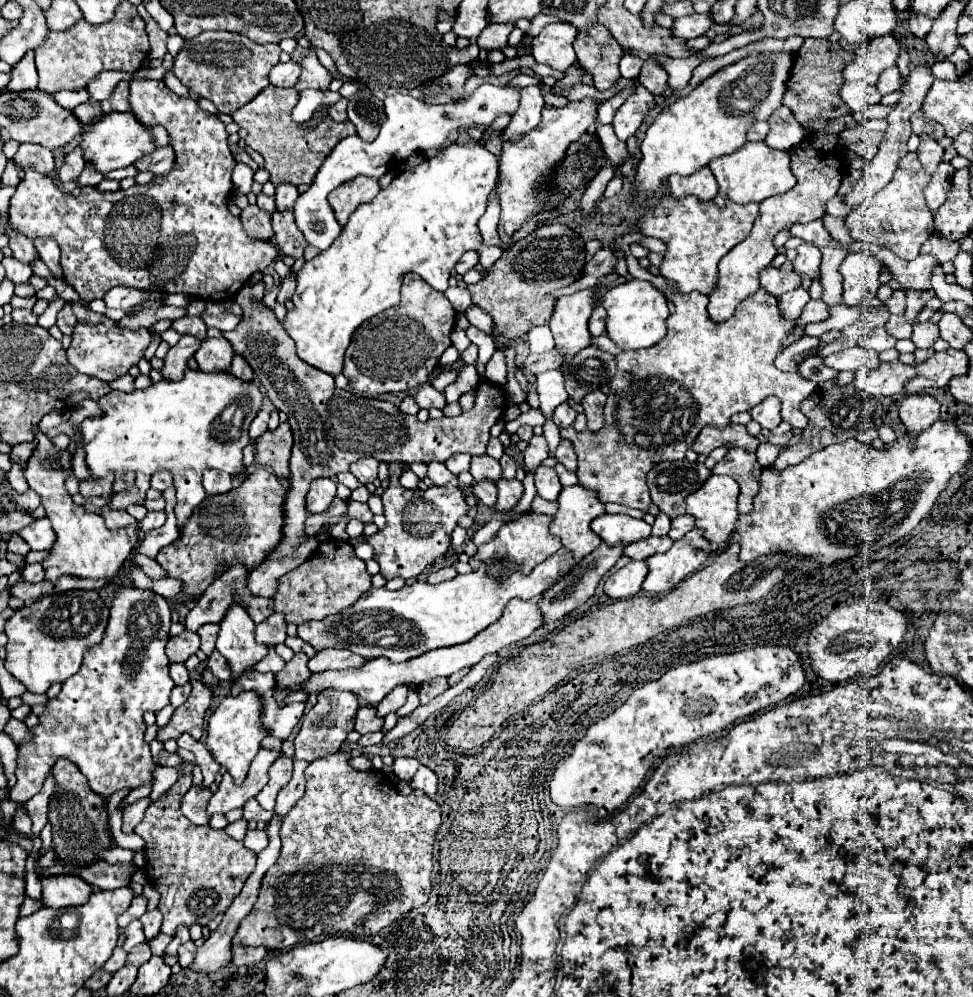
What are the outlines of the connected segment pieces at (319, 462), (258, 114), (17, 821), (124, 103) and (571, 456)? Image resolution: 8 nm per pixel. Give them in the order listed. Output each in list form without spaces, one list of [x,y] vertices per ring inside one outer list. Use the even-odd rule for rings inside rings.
[[[246,283],[234,297],[244,311],[244,319],[234,331],[226,331],[224,337],[232,343],[234,351],[248,361],[256,381],[266,389],[274,407],[288,415],[288,423],[294,433],[290,491],[282,507],[282,539],[246,579],[252,595],[272,599],[278,591],[280,577],[304,563],[318,547],[318,539],[306,535],[304,531],[304,521],[308,517],[304,497],[312,479],[336,477],[340,471],[348,471],[350,463],[362,457],[374,457],[386,463],[444,463],[456,453],[486,453],[490,427],[504,415],[506,397],[502,389],[486,381],[476,387],[476,403],[470,411],[460,413],[458,417],[440,417],[420,423],[414,415],[400,413],[398,407],[388,401],[358,397],[346,389],[338,389],[332,375],[316,367],[308,367],[308,363],[296,355],[292,337],[284,331],[274,307],[268,307],[262,299],[254,301],[252,285],[254,283]]]
[[[268,85],[250,103],[246,103],[240,111],[236,111],[232,115],[232,119],[248,131],[246,143],[266,159],[264,169],[270,173],[272,185],[282,185],[282,183],[290,183],[296,187],[302,183],[310,185],[316,177],[316,171],[324,163],[324,159],[330,155],[330,151],[344,137],[348,137],[356,131],[350,121],[336,123],[330,117],[324,119],[324,123],[320,123],[320,127],[316,127],[316,131],[304,131],[290,117],[296,101],[298,101],[296,89]]]
[[[18,805],[16,813],[14,813],[14,827],[16,827],[20,833],[24,833],[24,835],[32,835],[30,825],[32,825],[32,823],[30,823],[30,815],[26,813],[24,805]]]
[[[120,81],[116,87],[114,87],[114,91],[112,91],[112,95],[106,99],[106,101],[102,101],[100,105],[102,105],[102,111],[104,113],[112,113],[112,111],[130,111],[130,103],[128,103],[128,81]]]
[[[562,439],[558,449],[556,449],[556,455],[554,455],[568,471],[576,471],[576,453],[574,453],[574,447],[572,447],[572,441],[568,439]]]

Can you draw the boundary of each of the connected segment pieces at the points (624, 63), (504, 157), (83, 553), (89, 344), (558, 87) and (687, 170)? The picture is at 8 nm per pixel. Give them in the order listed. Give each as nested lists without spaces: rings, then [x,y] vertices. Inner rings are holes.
[[[626,53],[626,55],[620,59],[620,75],[622,75],[622,77],[628,77],[628,79],[638,77],[642,65],[644,65],[644,59],[642,59],[642,57]]]
[[[582,99],[582,101],[572,101],[568,107],[558,107],[558,109],[544,109],[542,111],[542,121],[536,129],[532,129],[524,139],[518,143],[504,143],[502,145],[502,155],[500,155],[500,205],[502,205],[502,215],[498,223],[498,235],[504,245],[510,243],[512,235],[532,217],[542,209],[542,203],[536,199],[540,195],[542,199],[548,197],[546,191],[546,181],[560,161],[564,157],[564,151],[568,143],[576,141],[586,129],[594,123],[598,103],[594,99]]]
[[[36,429],[38,449],[28,461],[26,467],[26,481],[30,489],[34,489],[42,497],[42,505],[46,509],[46,517],[52,521],[56,531],[56,545],[50,549],[50,557],[42,561],[46,571],[46,581],[54,583],[64,575],[80,577],[80,579],[106,579],[106,583],[114,583],[124,571],[126,563],[132,559],[132,553],[138,543],[138,525],[122,527],[120,531],[110,531],[104,525],[104,519],[96,513],[86,513],[80,505],[72,503],[64,487],[64,479],[70,475],[70,451],[60,451],[52,445],[52,441],[38,433]]]
[[[109,318],[94,327],[77,322],[71,337],[72,342],[66,355],[68,355],[68,361],[72,363],[72,367],[76,367],[76,371],[80,371],[80,373],[86,373],[86,375],[96,377],[106,383],[112,383],[114,379],[126,375],[128,369],[144,357],[144,351],[152,341],[148,329],[142,328],[138,331],[122,329]]]
[[[574,63],[566,69],[566,75],[564,79],[558,79],[556,85],[554,85],[554,95],[560,95],[562,91],[570,91],[574,85],[582,85],[582,75],[584,75],[584,69]]]
[[[760,53],[750,55],[742,61],[736,61],[720,71],[716,71],[712,77],[702,81],[690,95],[674,101],[668,105],[648,127],[646,137],[642,141],[642,161],[636,167],[636,177],[632,183],[632,195],[628,199],[630,205],[646,203],[654,197],[656,191],[666,183],[666,179],[674,173],[678,175],[692,175],[706,167],[712,159],[718,159],[722,155],[734,153],[738,147],[746,143],[746,133],[750,127],[758,121],[766,121],[768,115],[782,105],[782,95],[786,91],[786,79],[790,75],[792,67],[792,55],[788,53]]]

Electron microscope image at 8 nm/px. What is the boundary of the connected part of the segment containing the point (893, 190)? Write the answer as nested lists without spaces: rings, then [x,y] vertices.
[[[898,169],[894,173],[894,179],[884,189],[880,189],[868,205],[862,205],[846,215],[844,219],[846,229],[856,241],[866,241],[886,247],[900,259],[914,259],[920,253],[922,243],[934,231],[932,227],[934,219],[924,199],[924,189],[928,183],[930,183],[930,175],[924,169],[920,171]]]

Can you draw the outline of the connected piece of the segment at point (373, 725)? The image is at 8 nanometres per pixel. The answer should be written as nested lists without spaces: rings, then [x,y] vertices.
[[[364,705],[358,709],[356,713],[356,725],[354,729],[364,735],[364,733],[372,733],[372,731],[380,731],[382,729],[382,719],[376,715],[376,709],[370,705]]]

